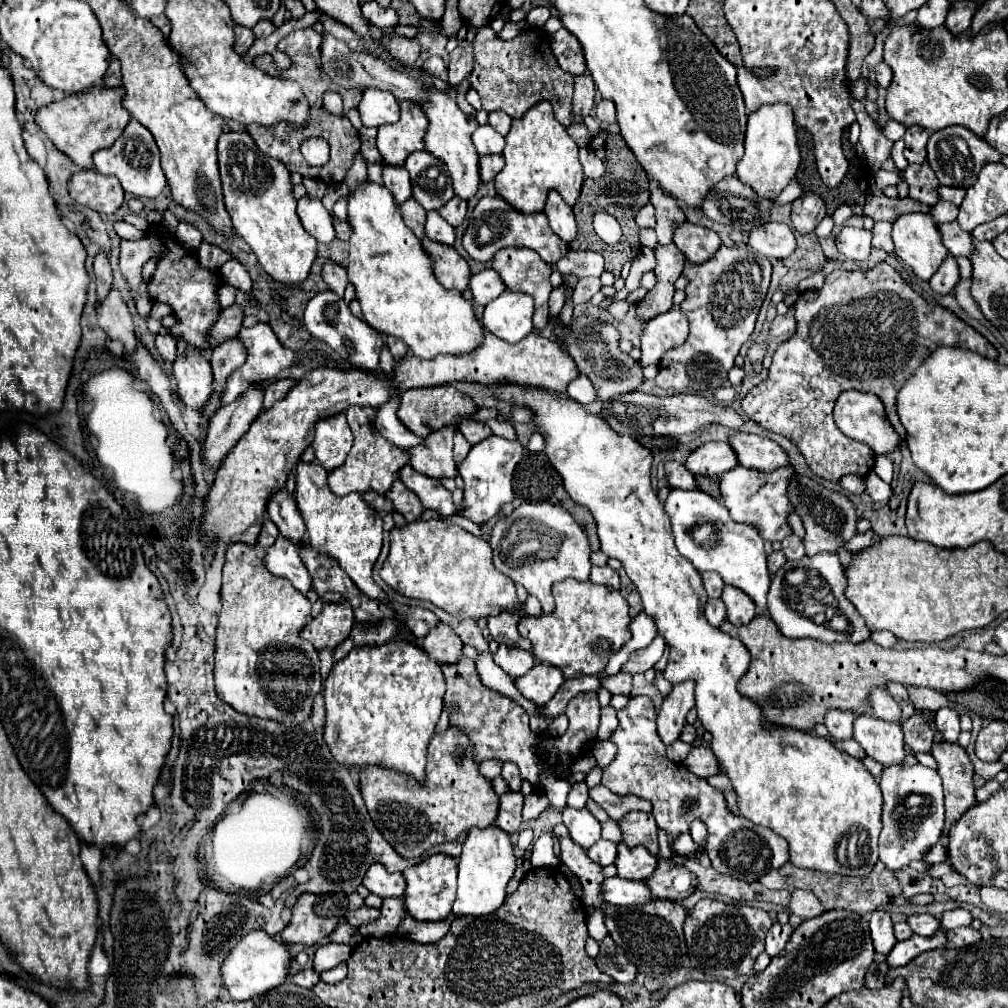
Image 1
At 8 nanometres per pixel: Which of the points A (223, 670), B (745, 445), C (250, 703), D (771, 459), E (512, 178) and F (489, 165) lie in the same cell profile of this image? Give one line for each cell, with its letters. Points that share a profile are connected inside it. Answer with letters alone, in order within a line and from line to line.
A C
B D
E
F

